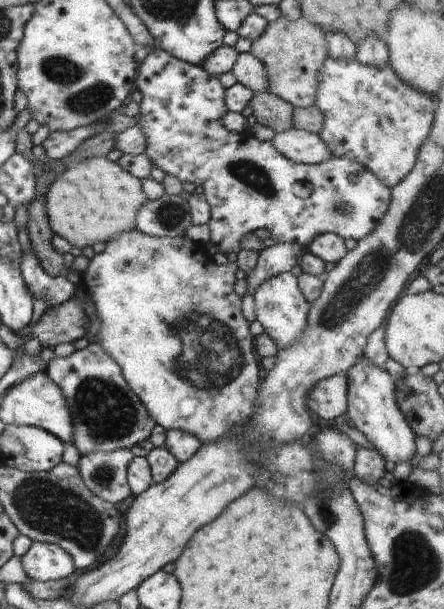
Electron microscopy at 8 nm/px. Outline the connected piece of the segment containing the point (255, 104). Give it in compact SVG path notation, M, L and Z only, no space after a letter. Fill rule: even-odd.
M270 92L255 93L250 102L258 124L281 133L293 126L293 106Z

